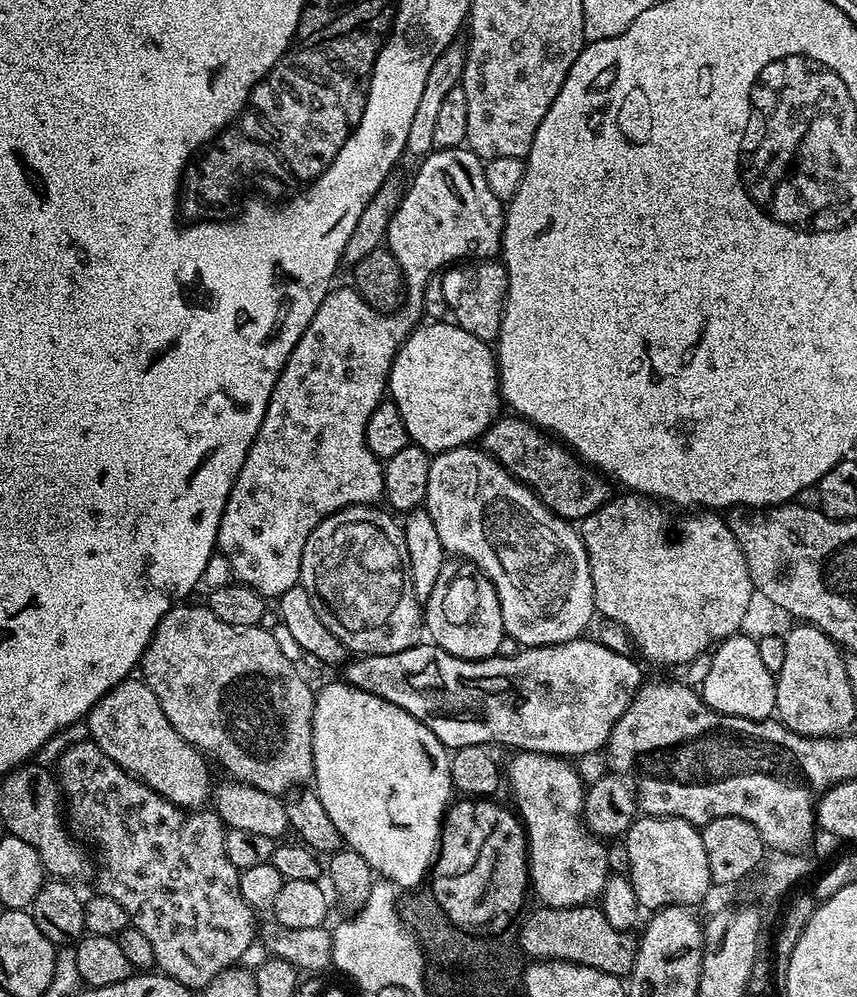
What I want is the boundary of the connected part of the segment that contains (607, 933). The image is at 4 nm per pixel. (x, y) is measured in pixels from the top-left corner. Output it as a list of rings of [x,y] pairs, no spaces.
[[[580,904],[577,908],[546,908],[537,907],[537,912],[532,912],[528,917],[523,917],[524,925],[518,935],[518,947],[525,957],[533,961],[561,960],[571,964],[590,966],[594,970],[602,970],[611,976],[627,977],[634,966],[637,941],[627,932],[619,932],[610,922],[606,922],[606,914],[598,906]]]

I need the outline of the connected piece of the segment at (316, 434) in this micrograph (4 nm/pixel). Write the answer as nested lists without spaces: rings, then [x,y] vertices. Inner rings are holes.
[[[464,146],[459,148],[436,148],[431,154],[419,161],[417,168],[420,169],[413,174],[412,181],[407,181],[402,202],[398,206],[394,218],[390,218],[390,226],[386,237],[386,248],[389,252],[392,252],[404,275],[406,291],[403,303],[395,312],[380,312],[367,304],[355,287],[340,288],[340,286],[336,286],[326,294],[322,306],[318,306],[314,318],[310,318],[310,326],[306,326],[302,338],[298,338],[298,346],[294,346],[294,350],[290,354],[290,358],[274,386],[274,390],[270,394],[270,402],[266,406],[262,426],[246,454],[246,462],[242,462],[242,470],[238,470],[238,478],[230,490],[230,498],[226,498],[226,510],[222,514],[222,522],[218,526],[218,534],[216,535],[216,547],[219,555],[222,554],[228,559],[228,568],[236,575],[233,577],[239,583],[253,588],[260,596],[278,598],[282,594],[286,594],[286,590],[299,585],[302,546],[306,546],[306,538],[314,530],[314,526],[318,526],[318,522],[322,522],[330,514],[334,514],[338,510],[349,508],[355,504],[375,505],[383,497],[384,474],[382,462],[370,450],[370,446],[366,446],[366,422],[370,422],[370,414],[374,414],[374,410],[380,405],[381,400],[385,399],[388,375],[398,350],[404,344],[404,339],[412,333],[413,328],[421,323],[426,282],[432,275],[455,265],[457,262],[464,262],[469,258],[475,258],[477,261],[487,261],[501,251],[500,243],[504,237],[504,214],[506,208],[502,201],[496,197],[494,190],[490,190],[490,186],[486,183],[484,166],[485,161],[481,160],[479,156],[475,156],[473,152],[469,152],[467,147]]]

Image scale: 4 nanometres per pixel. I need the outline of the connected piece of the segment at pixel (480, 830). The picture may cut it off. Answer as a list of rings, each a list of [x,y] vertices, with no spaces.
[[[460,798],[449,807],[444,814],[444,822],[440,826],[440,843],[430,869],[430,876],[458,874],[456,868],[462,868],[464,862],[468,868],[470,862],[474,862],[474,856],[478,854],[484,842],[488,842],[488,848],[498,846],[498,856],[500,852],[508,856],[506,860],[508,878],[504,878],[502,886],[490,884],[490,888],[494,890],[486,890],[486,894],[474,894],[470,892],[470,888],[466,888],[466,892],[454,892],[456,890],[454,878],[430,878],[430,884],[438,884],[438,888],[430,888],[430,890],[442,890],[442,894],[438,894],[436,901],[448,915],[449,924],[464,932],[471,932],[474,936],[485,938],[492,938],[498,934],[498,926],[494,924],[494,912],[496,910],[500,912],[502,910],[500,906],[506,904],[508,918],[515,921],[521,915],[520,907],[524,904],[524,895],[529,895],[530,892],[528,837],[523,823],[511,807],[503,808],[494,801],[496,800],[492,798]]]

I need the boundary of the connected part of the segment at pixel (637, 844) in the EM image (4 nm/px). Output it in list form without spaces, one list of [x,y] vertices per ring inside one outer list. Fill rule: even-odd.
[[[645,816],[633,820],[623,837],[629,854],[627,876],[634,886],[641,909],[669,908],[675,904],[697,906],[714,888],[700,828],[673,816]]]

